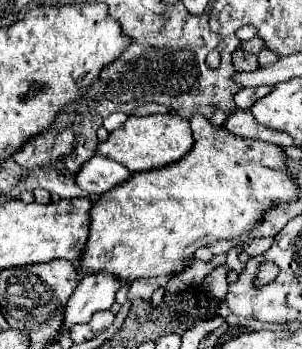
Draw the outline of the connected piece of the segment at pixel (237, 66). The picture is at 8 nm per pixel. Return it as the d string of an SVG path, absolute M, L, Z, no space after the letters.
M242 50L234 52L234 70L242 72L242 70L256 70L256 68L258 68L258 60L254 54L248 54Z

